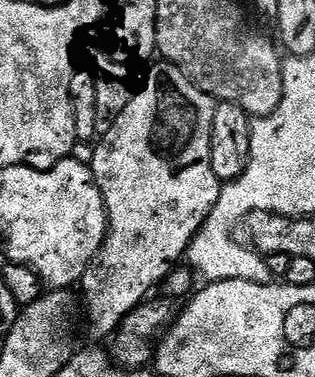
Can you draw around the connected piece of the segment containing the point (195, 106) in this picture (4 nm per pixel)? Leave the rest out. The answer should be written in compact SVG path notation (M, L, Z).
M167 61L159 62L151 64L153 67L149 69L148 76L144 79L144 84L141 87L137 86L133 90L130 105L126 105L126 109L122 109L119 117L112 123L109 123L107 131L99 136L98 142L95 144L94 161L90 164L92 178L96 187L102 193L104 208L108 214L108 235L104 238L104 246L98 249L98 253L90 261L86 273L78 284L79 290L84 290L84 307L88 310L88 323L92 326L92 335L96 339L106 338L105 340L107 340L109 337L115 336L117 329L120 328L120 322L135 307L139 307L141 303L145 302L153 294L151 291L155 287L157 290L163 284L166 276L174 269L174 265L179 264L187 256L188 247L191 245L192 240L195 239L196 234L200 232L200 228L204 226L205 221L211 216L220 196L222 184L219 177L214 173L214 165L210 165L210 141L212 140L214 109L216 108L217 100L213 99L211 95L207 95L202 89L198 89L194 83L185 77L183 71L179 67L175 67L173 63Z

